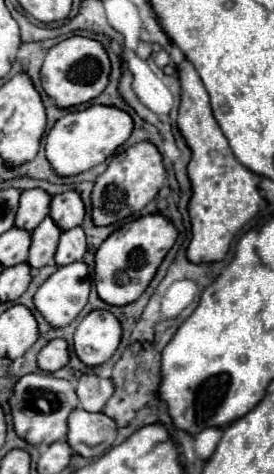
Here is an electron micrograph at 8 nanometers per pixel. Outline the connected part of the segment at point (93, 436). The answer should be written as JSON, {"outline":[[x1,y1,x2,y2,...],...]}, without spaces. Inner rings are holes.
{"outline":[[78,407,70,413,68,423,68,443,82,457,100,457,114,445,118,425,104,413,90,413]]}

